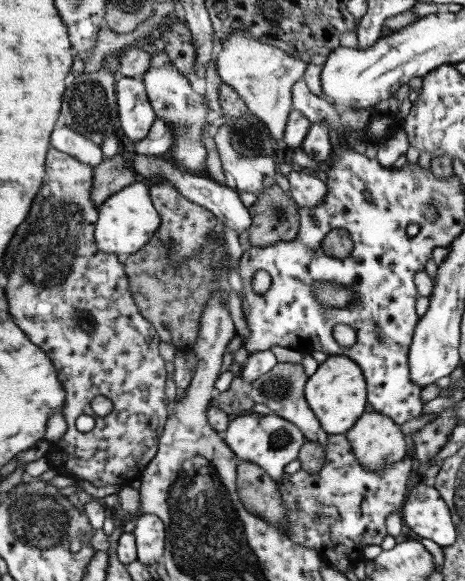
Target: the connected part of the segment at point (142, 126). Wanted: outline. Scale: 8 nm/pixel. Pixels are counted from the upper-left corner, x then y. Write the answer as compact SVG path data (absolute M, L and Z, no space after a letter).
M118 76L114 84L114 93L123 135L132 142L143 139L151 124L155 122L156 116L146 97L141 79Z

